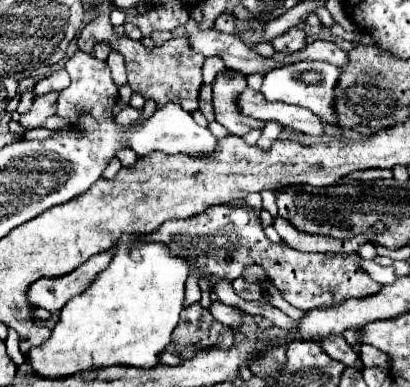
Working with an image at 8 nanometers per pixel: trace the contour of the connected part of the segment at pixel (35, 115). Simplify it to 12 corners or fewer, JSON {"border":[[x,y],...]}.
{"border":[[59,92],[33,100],[31,112],[21,116],[27,130],[41,126],[55,114]]}

